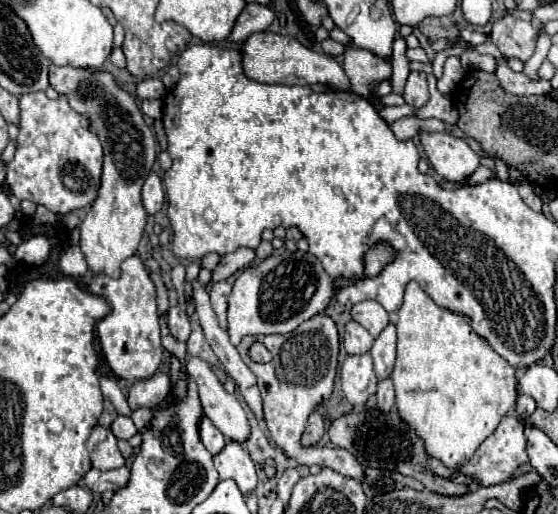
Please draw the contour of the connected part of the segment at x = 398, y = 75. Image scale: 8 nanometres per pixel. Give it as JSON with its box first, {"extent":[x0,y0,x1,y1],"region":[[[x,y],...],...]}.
{"extent":[391,37,409,93],"region":[[[399,37],[395,43],[393,43],[393,77],[391,77],[391,83],[393,83],[393,93],[403,93],[403,87],[405,87],[405,81],[407,81],[407,75],[409,75],[409,59],[405,57],[405,39]]]}

